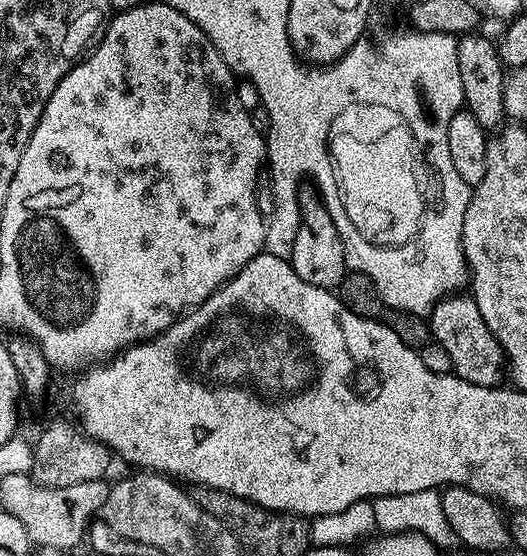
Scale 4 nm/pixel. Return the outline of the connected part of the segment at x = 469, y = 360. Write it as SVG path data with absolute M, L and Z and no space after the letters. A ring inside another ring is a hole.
M467 292L448 294L435 303L429 315L429 325L433 341L441 344L449 352L452 371L469 384L498 386L505 378L505 355L497 336L485 324L481 308L477 308L474 298Z

